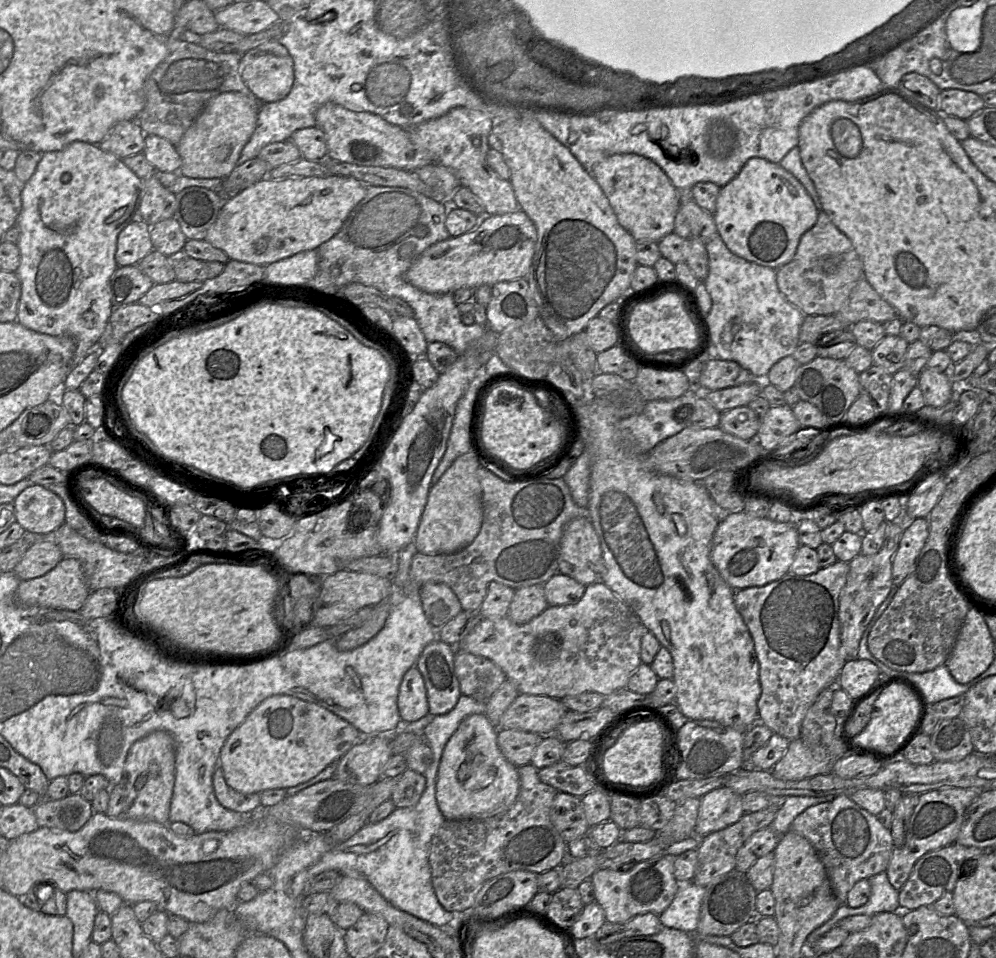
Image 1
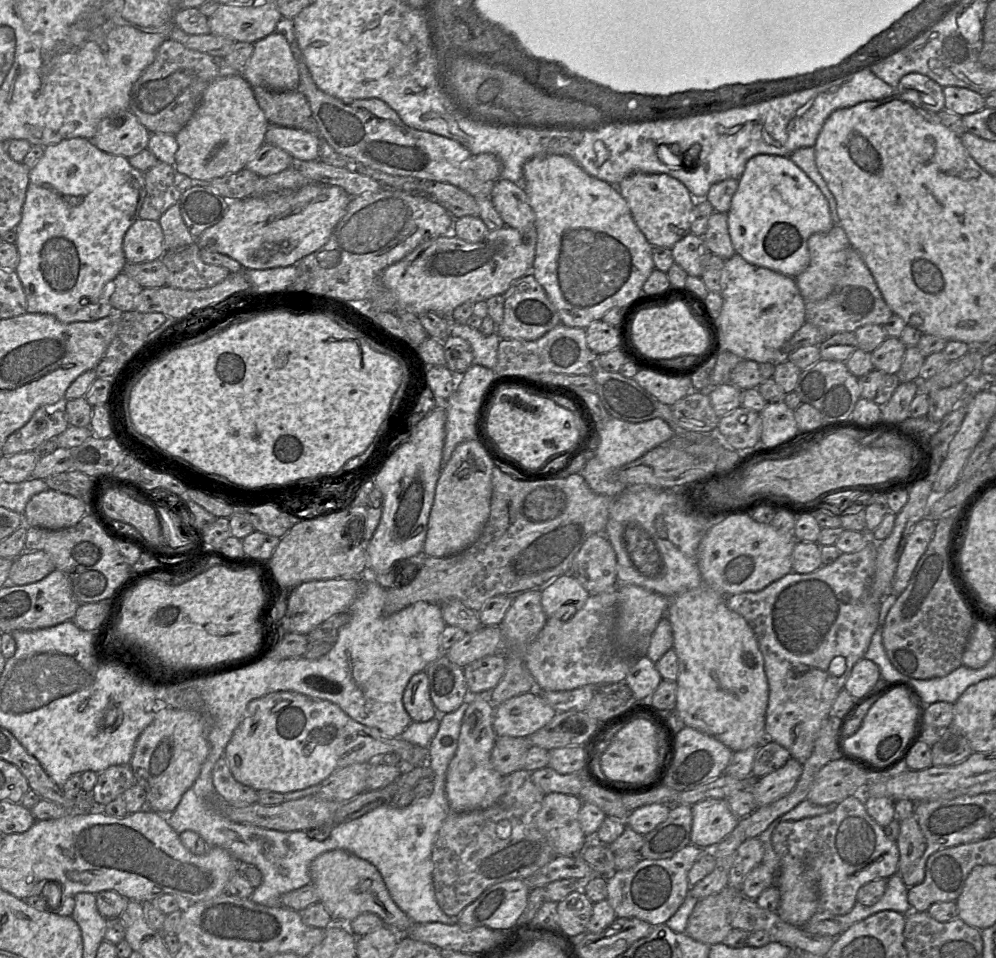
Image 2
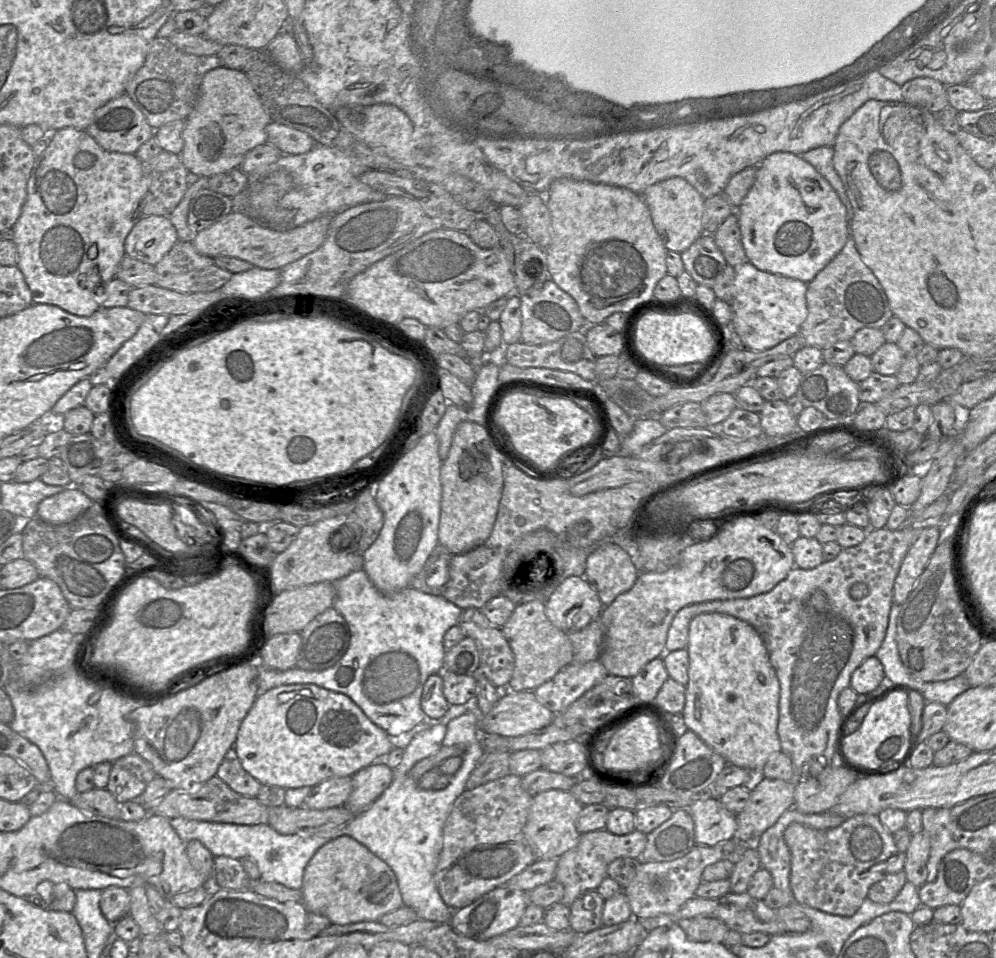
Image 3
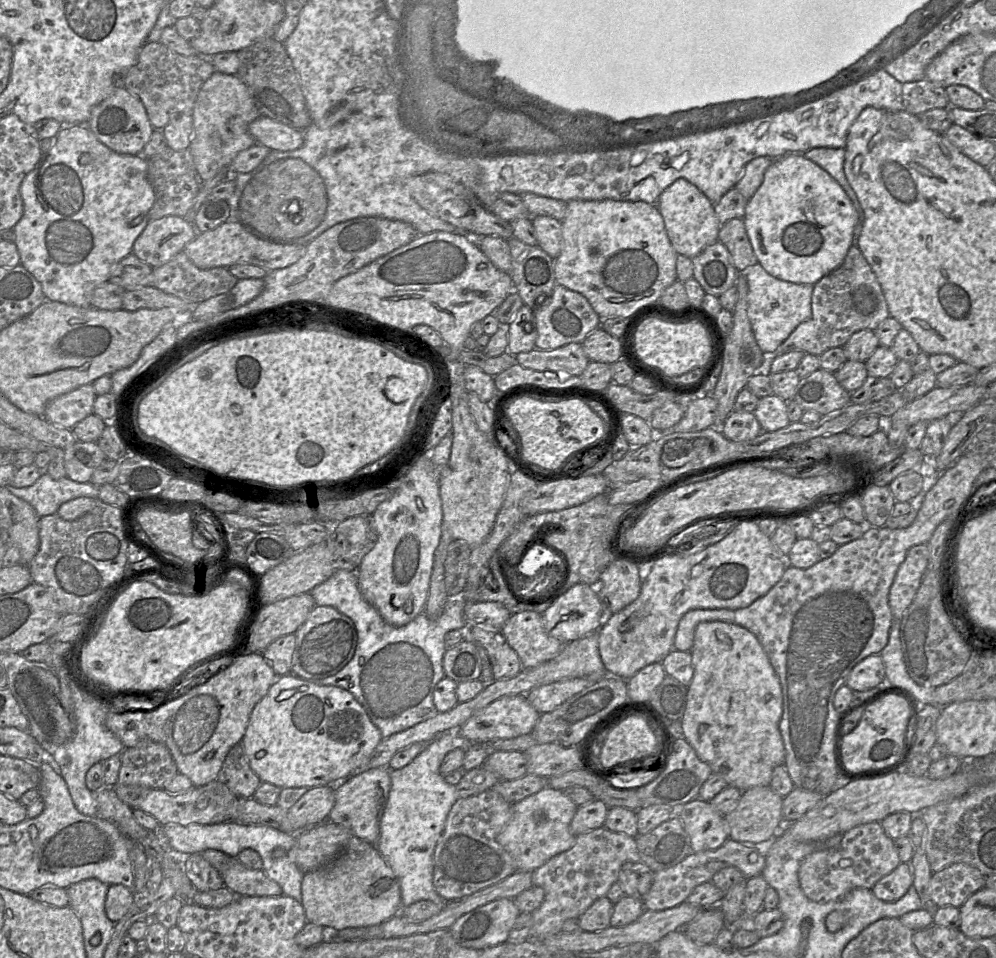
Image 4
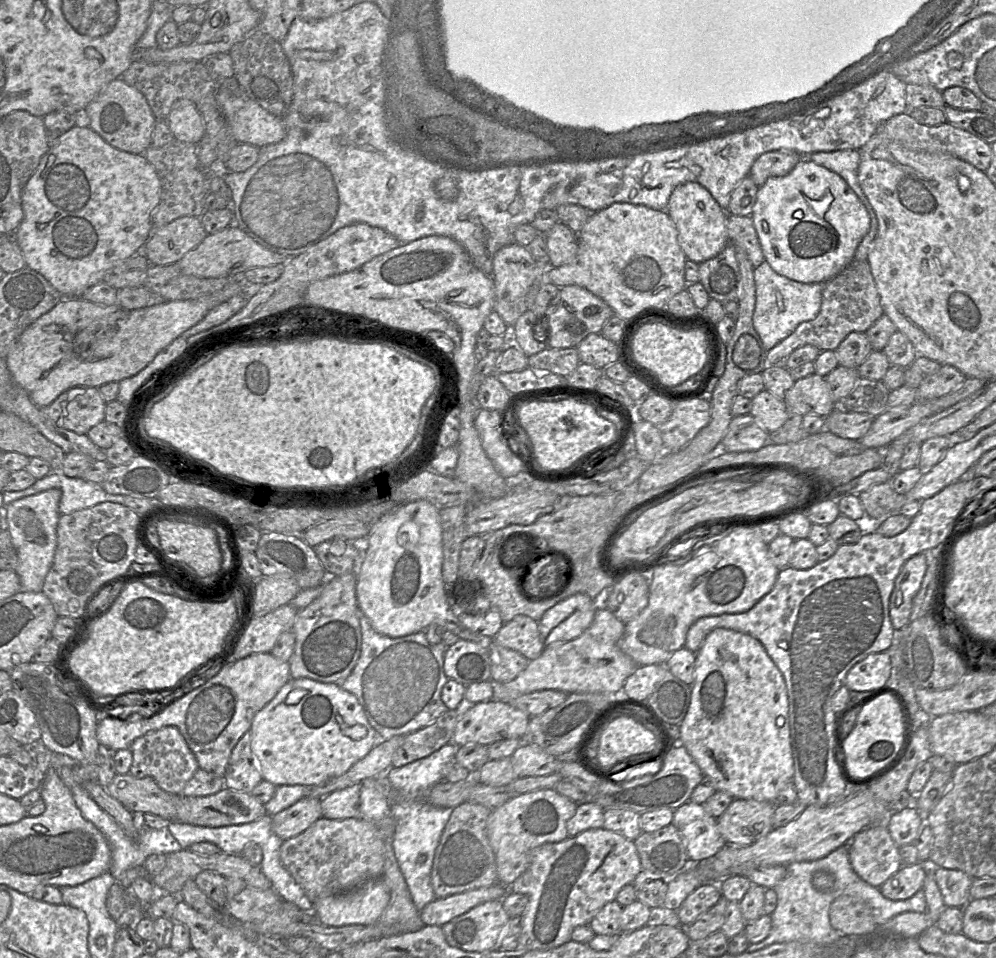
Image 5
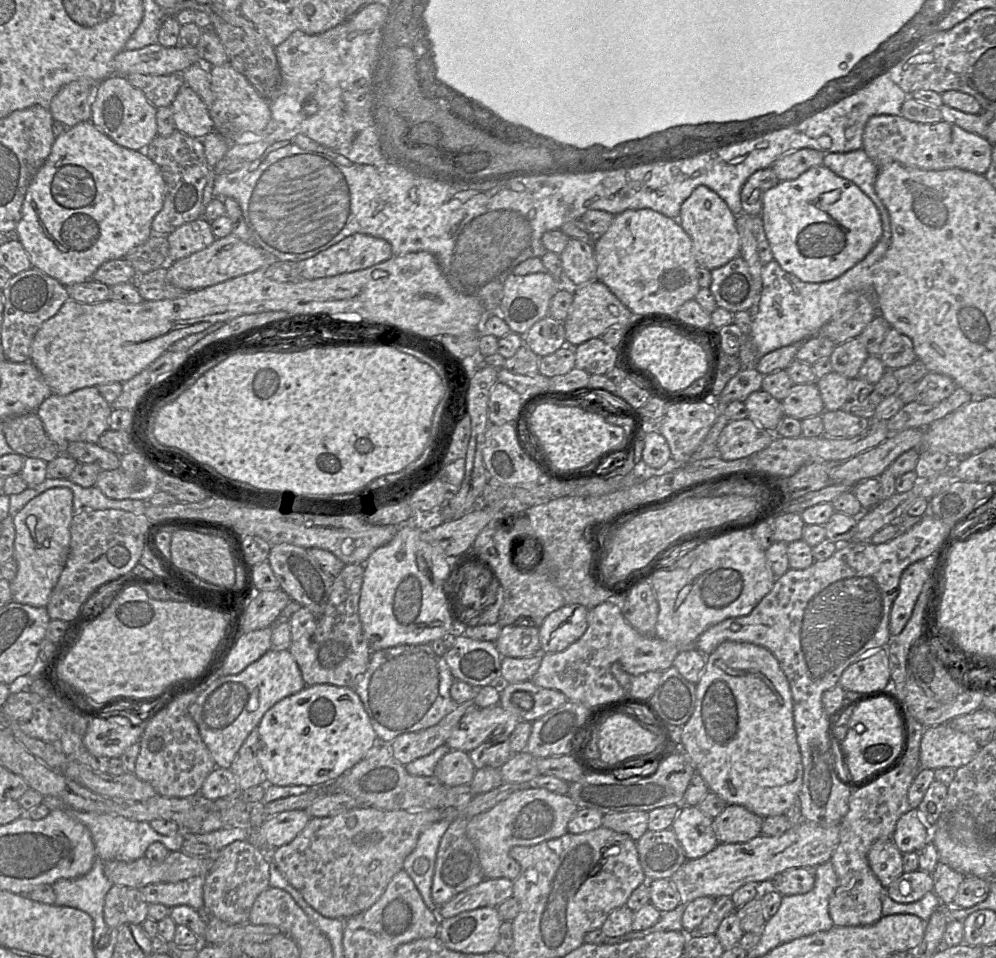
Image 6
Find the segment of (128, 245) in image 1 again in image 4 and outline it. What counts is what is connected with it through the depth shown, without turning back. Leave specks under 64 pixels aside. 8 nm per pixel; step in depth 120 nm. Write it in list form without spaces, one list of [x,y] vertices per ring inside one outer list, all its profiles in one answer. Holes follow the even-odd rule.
[[[164,216],[147,223],[133,244],[132,254],[157,268],[182,251],[197,234],[194,225],[185,218]]]

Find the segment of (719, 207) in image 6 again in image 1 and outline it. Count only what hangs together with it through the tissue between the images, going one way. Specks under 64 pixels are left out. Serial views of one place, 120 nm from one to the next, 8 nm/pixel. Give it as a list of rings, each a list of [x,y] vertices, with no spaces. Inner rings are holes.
[[[615,154],[596,164],[590,171],[599,184],[620,225],[637,241],[659,242],[673,233],[681,192],[652,160],[637,154]]]

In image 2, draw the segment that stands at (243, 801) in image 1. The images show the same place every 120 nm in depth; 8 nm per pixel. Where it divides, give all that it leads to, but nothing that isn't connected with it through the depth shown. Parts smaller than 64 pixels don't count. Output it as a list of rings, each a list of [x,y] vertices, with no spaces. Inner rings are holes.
[[[224,756],[214,766],[212,782],[217,794],[228,804],[243,807],[258,803],[258,792],[235,780]]]

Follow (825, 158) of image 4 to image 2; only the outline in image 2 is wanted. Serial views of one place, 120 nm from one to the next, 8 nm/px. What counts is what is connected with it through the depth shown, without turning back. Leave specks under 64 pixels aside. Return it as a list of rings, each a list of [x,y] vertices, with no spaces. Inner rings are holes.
[[[814,147],[799,148],[792,152],[789,158],[818,186],[828,202],[833,224],[840,226],[835,198],[816,166]]]

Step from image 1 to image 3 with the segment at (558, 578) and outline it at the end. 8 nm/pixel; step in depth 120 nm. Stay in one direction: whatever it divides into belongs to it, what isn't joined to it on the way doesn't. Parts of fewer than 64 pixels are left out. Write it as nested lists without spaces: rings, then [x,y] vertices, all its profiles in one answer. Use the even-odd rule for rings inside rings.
[[[583,576],[566,578],[545,601],[547,617],[565,632],[579,631],[599,619],[604,607],[596,590]]]

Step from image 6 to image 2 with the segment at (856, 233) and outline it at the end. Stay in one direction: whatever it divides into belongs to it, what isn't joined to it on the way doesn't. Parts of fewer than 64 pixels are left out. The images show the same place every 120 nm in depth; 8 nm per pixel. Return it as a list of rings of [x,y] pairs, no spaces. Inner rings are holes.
[[[753,156],[738,181],[727,212],[728,231],[736,253],[752,265],[795,278],[810,262],[808,238],[834,226],[826,198],[788,156]]]

